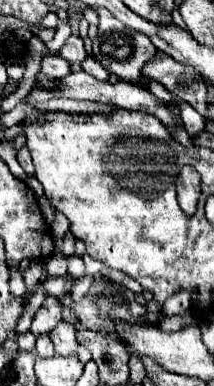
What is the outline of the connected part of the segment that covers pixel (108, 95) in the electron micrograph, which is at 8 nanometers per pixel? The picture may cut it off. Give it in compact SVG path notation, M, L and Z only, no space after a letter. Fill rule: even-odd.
M76 72L76 74L68 74L66 76L66 90L62 94L42 94L42 90L32 90L26 100L36 100L36 102L46 102L46 100L52 100L52 98L76 98L76 100L92 100L92 102L102 102L102 104L110 104L110 106L116 106L116 108L124 108L124 110L140 110L140 112L150 112L154 114L156 118L160 118L164 122L164 126L174 132L174 128L180 128L184 126L182 124L182 118L180 116L174 116L170 112L170 108L158 100L150 90L146 90L144 86L138 86L134 82L126 82L126 80L118 80L116 84L110 84L108 80L102 82L102 80L96 80L92 74L88 72Z

